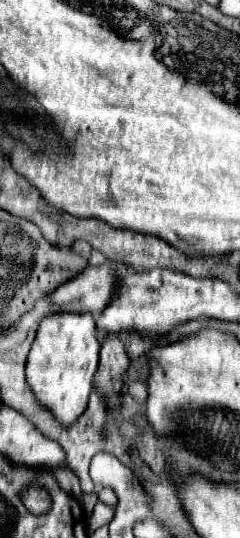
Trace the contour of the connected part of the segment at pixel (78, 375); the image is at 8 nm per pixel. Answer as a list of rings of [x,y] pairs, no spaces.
[[[55,311],[43,317],[27,359],[27,383],[37,401],[45,405],[63,425],[71,425],[87,407],[93,375],[99,363],[99,337],[91,313]]]

